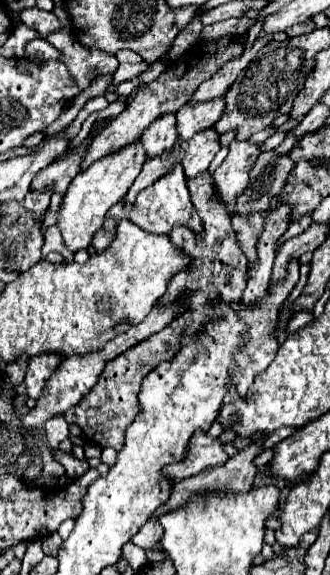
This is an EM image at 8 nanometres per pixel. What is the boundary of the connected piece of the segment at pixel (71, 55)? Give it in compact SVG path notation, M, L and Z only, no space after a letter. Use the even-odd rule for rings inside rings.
M65 27L51 33L47 39L61 53L61 61L67 65L69 73L77 79L81 91L87 89L95 77L115 73L119 65L115 55L107 55L105 51L91 51L83 47L77 39L73 39L73 35Z

